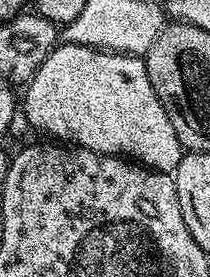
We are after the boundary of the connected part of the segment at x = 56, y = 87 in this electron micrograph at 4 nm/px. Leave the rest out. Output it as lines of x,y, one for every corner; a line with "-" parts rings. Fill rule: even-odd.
64,42
52,49
46,62
42,62
42,66
32,75
31,80
27,81
25,88
28,89
25,90
24,96
22,92
22,116
24,112
29,126
37,128
40,132
45,132
48,135
45,137
51,138
53,141
67,142
69,145
85,148
91,152
100,152
103,156
131,158
135,163
142,164
146,168
153,168
156,172
169,174
175,173
178,162
186,155
178,134
174,134
174,126
170,126
170,118
166,114
162,102
158,102
158,94
154,94
154,86
150,86
150,74
146,74
146,66
141,57
129,56
126,52
109,52
103,48
91,48
90,46

